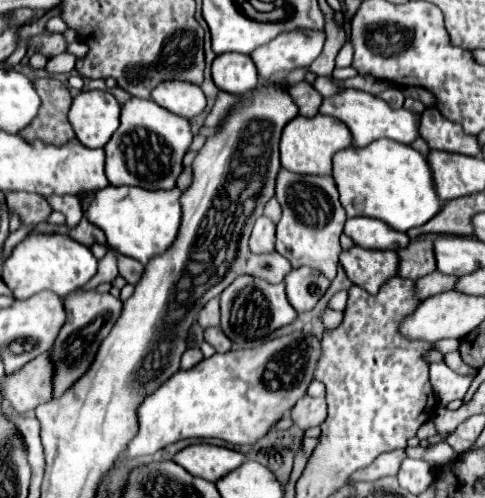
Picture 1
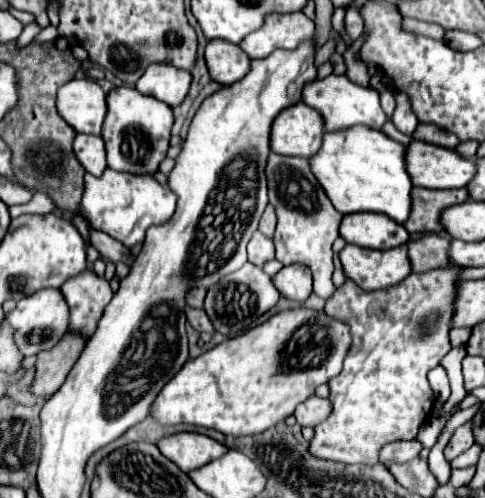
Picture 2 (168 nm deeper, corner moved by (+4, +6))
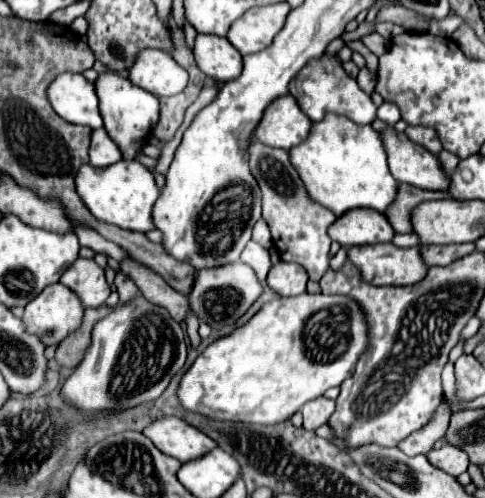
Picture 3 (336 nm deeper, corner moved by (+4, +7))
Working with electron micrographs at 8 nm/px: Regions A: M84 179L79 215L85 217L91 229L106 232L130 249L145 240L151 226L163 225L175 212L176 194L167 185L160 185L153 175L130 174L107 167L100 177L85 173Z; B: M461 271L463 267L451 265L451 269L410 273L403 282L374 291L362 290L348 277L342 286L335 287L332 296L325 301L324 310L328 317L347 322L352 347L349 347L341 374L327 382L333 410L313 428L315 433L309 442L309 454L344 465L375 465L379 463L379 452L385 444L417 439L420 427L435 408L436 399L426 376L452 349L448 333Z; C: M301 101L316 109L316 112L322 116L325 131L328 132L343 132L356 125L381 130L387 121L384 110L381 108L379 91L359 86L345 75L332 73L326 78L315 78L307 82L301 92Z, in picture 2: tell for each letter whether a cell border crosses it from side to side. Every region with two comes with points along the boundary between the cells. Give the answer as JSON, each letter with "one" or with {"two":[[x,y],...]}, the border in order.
{"A":"one","B":"one","C":"one"}

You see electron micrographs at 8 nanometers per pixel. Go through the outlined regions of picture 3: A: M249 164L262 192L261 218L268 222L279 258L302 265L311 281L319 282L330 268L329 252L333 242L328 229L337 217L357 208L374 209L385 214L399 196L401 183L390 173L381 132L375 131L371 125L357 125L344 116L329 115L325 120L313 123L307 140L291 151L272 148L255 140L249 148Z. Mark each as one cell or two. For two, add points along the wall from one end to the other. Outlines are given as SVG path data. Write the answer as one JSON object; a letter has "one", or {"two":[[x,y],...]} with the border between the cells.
{"A":{"two":[[289,151],[290,161],[307,193],[337,216]]}}

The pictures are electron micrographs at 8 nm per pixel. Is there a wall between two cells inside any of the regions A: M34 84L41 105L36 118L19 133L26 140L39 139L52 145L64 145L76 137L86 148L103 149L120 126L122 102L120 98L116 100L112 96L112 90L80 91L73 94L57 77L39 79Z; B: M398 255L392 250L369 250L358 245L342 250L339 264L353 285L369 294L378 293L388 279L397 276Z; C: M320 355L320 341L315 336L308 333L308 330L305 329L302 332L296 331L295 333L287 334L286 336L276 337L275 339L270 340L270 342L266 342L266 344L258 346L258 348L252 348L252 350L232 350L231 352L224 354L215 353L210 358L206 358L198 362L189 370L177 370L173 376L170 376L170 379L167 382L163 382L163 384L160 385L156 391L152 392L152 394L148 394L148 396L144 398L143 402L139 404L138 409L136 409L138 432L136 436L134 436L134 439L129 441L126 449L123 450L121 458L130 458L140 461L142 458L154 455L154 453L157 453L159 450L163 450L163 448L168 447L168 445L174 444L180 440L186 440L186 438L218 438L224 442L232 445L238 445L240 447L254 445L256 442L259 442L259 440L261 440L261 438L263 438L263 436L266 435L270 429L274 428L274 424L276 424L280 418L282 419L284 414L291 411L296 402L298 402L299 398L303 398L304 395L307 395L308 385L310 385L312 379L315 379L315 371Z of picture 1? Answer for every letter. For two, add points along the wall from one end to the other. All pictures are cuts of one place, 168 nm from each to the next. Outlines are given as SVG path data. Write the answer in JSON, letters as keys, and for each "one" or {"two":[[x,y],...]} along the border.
{"A":{"two":[[74,94],[67,113],[67,119],[75,136]]},"B":"one","C":"one"}

